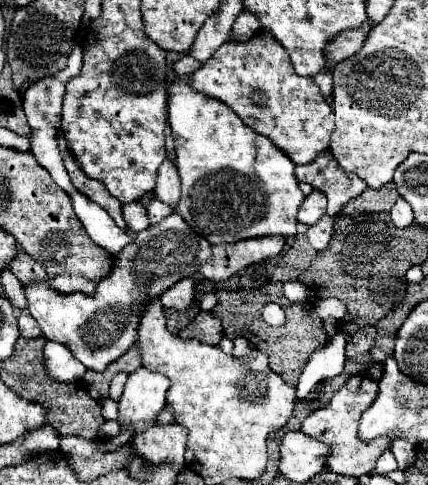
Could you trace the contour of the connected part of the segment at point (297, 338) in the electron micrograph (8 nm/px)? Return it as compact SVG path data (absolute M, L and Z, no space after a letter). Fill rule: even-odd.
M274 281L266 287L256 287L256 289L238 289L238 291L216 291L218 295L218 305L212 309L214 317L218 317L224 325L224 333L226 337L230 337L232 341L236 337L246 337L256 349L262 349L268 353L270 357L270 367L282 375L282 379L286 383L290 383L292 387L296 387L298 377L302 373L302 367L308 363L310 355L328 343L322 319L316 315L314 305L312 303L290 303L284 293L282 293L282 283ZM274 301L278 303L284 313L288 315L288 321L282 327L270 327L268 323L264 323L262 319L262 307Z

